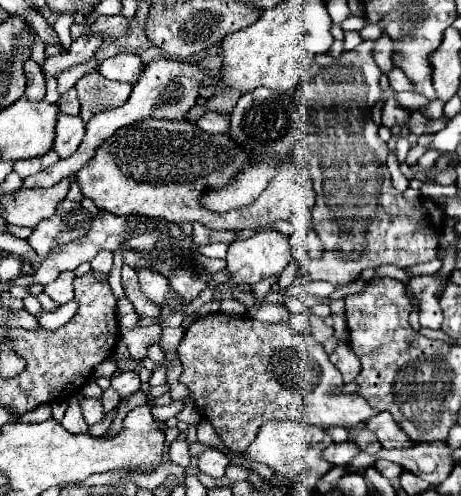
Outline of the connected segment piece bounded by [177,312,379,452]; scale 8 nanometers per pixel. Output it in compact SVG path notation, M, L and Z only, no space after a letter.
M223 312L207 314L197 318L185 330L177 354L183 364L179 382L189 388L189 402L195 404L197 412L211 422L217 436L231 452L245 452L245 448L255 440L261 424L269 420L293 420L317 428L353 428L379 414L379 410L371 408L363 396L343 394L341 388L345 382L341 372L329 362L323 346L313 336L307 336L305 340L305 336L291 330L289 324L267 324L249 316L231 316Z

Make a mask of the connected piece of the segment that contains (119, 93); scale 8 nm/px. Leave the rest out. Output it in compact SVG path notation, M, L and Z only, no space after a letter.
M91 72L83 76L75 84L75 88L79 92L79 102L81 102L79 116L83 122L89 122L89 118L95 116L97 112L125 104L133 86L125 82L105 80L99 72Z

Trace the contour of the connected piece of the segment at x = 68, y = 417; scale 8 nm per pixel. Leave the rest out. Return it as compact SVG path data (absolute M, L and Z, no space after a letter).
M71 398L69 400L69 408L65 412L65 428L69 432L73 432L73 434L81 434L81 432L87 432L89 430L89 426L83 420L83 414L81 414L79 400L77 398Z

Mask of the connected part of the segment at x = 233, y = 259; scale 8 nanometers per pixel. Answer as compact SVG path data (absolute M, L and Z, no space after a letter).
M259 230L247 240L235 240L229 244L227 252L227 270L231 272L233 284L255 284L267 276L281 274L291 260L291 248L287 236L275 230Z

